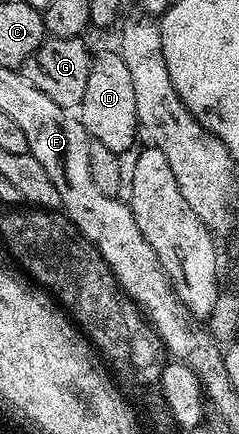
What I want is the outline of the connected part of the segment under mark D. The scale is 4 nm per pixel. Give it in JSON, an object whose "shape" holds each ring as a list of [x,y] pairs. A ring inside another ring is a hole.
{"shape":[[[97,53],[91,59],[84,100],[78,107],[78,119],[93,141],[104,144],[114,154],[119,155],[135,147],[134,142],[139,133],[136,92],[121,53]]]}

